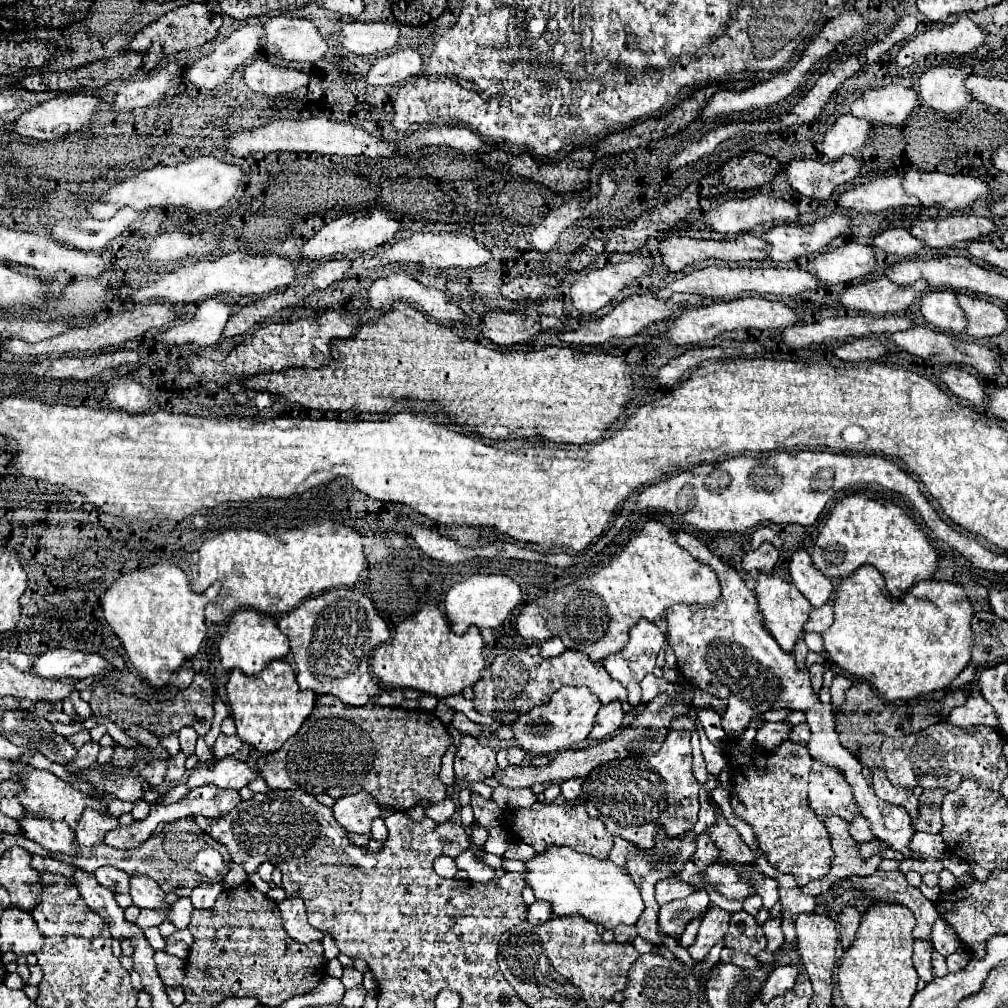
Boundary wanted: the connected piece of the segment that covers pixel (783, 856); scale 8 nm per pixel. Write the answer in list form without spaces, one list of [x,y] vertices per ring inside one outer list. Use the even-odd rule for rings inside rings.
[[[728,740],[724,750],[730,770],[734,770],[732,810],[752,826],[758,846],[764,850],[768,862],[780,874],[792,874],[800,888],[810,880],[824,878],[832,866],[834,850],[826,826],[822,826],[822,820],[810,810],[810,806],[806,806],[808,772],[812,766],[806,746],[786,740],[776,754],[762,752],[756,746],[750,746],[750,750],[742,754],[736,742]]]

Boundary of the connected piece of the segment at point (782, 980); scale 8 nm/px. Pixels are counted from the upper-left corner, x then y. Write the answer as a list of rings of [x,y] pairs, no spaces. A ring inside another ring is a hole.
[[[798,960],[796,964],[786,964],[786,966],[776,966],[772,970],[772,974],[768,976],[768,982],[760,988],[760,992],[756,996],[760,996],[764,1002],[770,1002],[774,996],[788,992],[794,986],[794,980],[800,972],[802,960]]]

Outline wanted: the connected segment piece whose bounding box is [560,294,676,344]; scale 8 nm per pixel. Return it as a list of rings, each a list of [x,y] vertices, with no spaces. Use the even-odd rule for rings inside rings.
[[[632,294],[626,300],[618,302],[600,320],[592,320],[588,324],[576,328],[576,330],[562,332],[560,340],[570,342],[570,344],[600,344],[600,342],[606,342],[606,340],[612,340],[612,338],[628,338],[628,336],[634,336],[640,330],[648,328],[650,324],[656,324],[656,322],[662,322],[662,320],[670,318],[674,312],[676,312],[676,306],[672,302],[666,304],[666,302],[662,302],[662,300],[658,300],[658,298],[650,296],[650,294]]]

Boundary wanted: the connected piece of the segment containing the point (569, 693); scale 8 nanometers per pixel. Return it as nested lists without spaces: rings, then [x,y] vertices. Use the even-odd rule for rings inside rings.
[[[564,686],[552,694],[546,706],[536,706],[530,710],[530,714],[522,714],[522,718],[512,724],[512,730],[516,734],[512,742],[530,754],[556,754],[570,750],[574,744],[588,738],[600,706],[602,702],[598,696],[592,694],[586,686]]]

